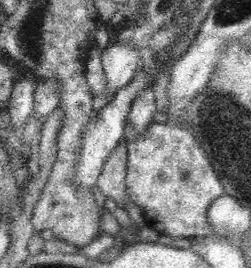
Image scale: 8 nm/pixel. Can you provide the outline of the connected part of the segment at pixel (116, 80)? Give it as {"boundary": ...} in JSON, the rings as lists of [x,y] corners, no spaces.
{"boundary":[[[116,42],[102,50],[101,61],[107,81],[104,98],[110,101],[120,88],[131,82],[141,63],[140,50]]]}

